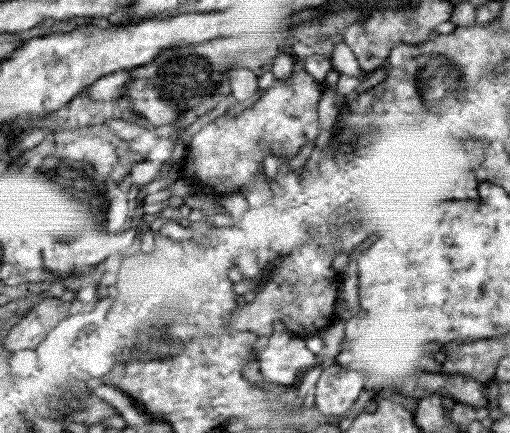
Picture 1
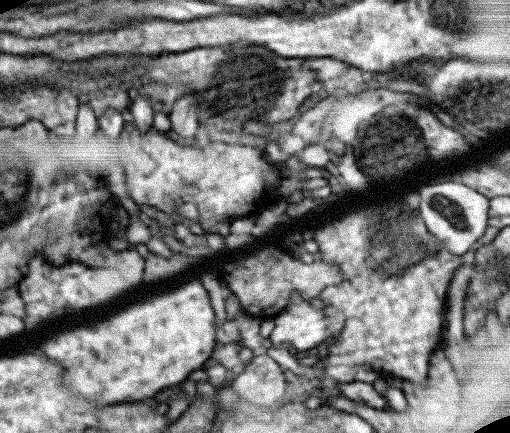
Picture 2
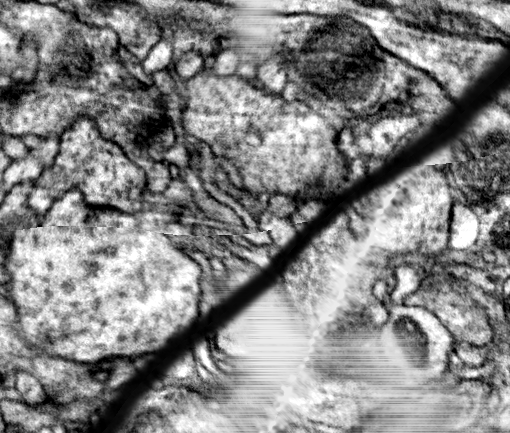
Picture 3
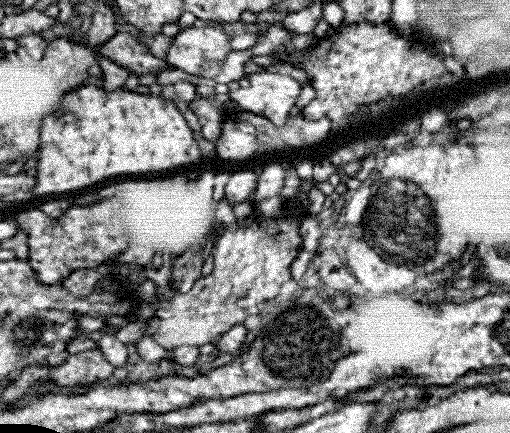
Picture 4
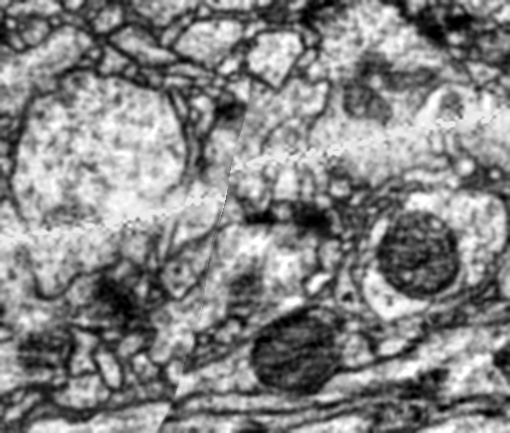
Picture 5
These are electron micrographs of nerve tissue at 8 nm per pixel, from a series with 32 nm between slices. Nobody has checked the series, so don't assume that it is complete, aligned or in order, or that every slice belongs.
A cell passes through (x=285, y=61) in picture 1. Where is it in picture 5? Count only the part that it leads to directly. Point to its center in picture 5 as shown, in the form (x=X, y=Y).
(x=175, y=371)

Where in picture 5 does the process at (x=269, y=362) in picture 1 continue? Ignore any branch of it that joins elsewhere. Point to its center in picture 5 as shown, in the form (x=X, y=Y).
(x=274, y=51)

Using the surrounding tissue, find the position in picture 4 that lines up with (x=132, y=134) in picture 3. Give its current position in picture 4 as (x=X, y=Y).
(x=107, y=282)

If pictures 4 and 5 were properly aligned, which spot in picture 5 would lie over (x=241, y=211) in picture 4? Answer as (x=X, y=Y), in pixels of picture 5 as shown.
(x=252, y=212)

